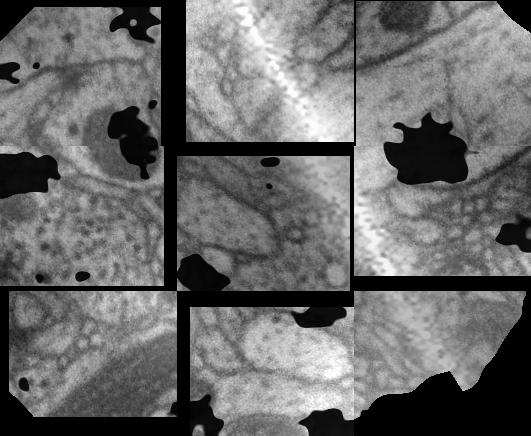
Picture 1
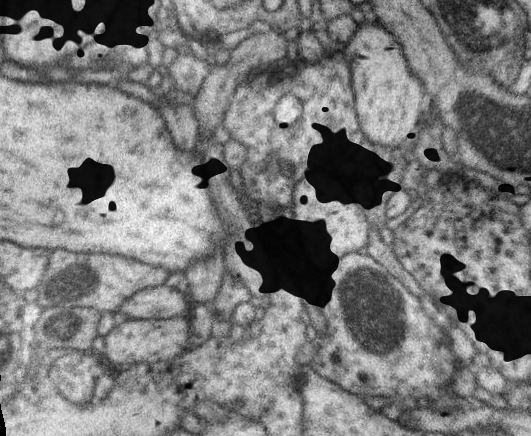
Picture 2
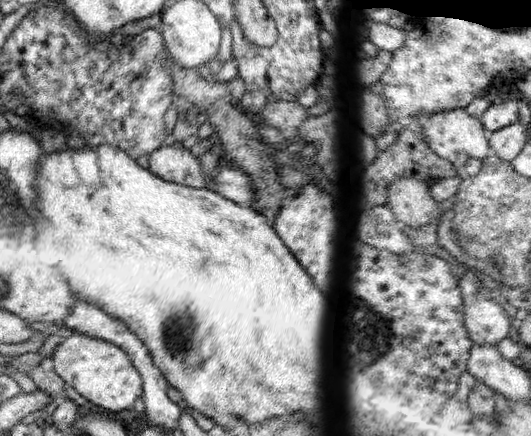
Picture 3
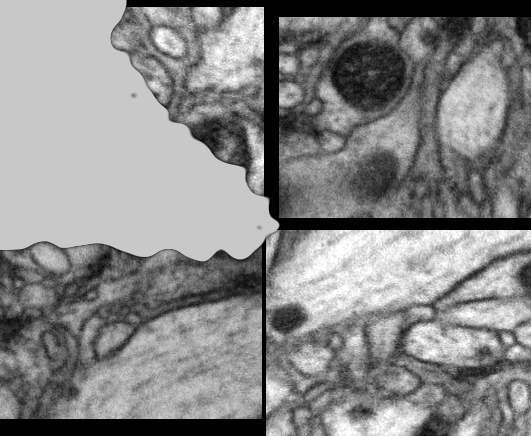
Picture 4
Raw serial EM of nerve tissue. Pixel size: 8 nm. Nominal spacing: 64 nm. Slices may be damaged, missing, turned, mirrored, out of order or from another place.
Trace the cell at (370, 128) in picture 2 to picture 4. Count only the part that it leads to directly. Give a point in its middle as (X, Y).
(471, 111)

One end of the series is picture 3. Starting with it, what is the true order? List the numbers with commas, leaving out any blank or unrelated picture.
3, 4, 1, 2

